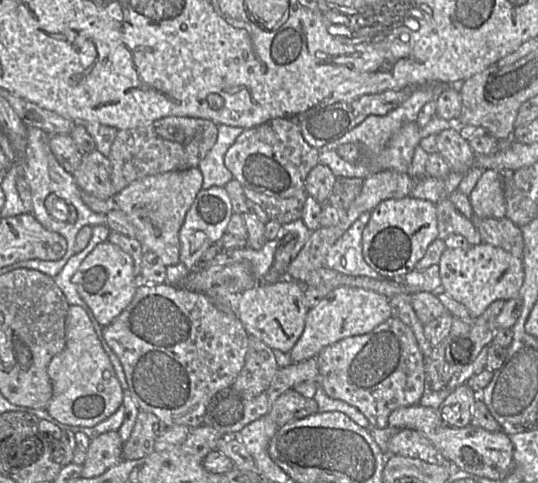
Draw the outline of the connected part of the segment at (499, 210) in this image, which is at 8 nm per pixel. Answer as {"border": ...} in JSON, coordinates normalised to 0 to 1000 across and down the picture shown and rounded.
{"border":[[[901,352],[870,408],[887,447],[894,451],[939,451],[941,418],[933,356]]]}

